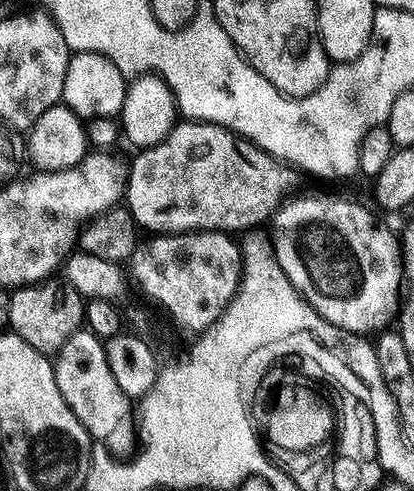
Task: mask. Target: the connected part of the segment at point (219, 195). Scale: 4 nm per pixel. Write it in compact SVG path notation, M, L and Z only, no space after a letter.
M181 121L171 128L165 139L159 141L153 147L147 147L136 152L137 156L127 167L127 178L125 180L125 193L123 196L124 206L133 215L133 221L138 228L149 230L149 233L188 233L190 231L223 231L226 233L244 233L250 229L262 226L261 222L268 220L273 212L286 198L285 193L293 183L294 168L284 164L273 155L268 155L263 149L259 149L249 139L242 139L234 135L226 127L220 127L214 123L199 123L196 121Z

